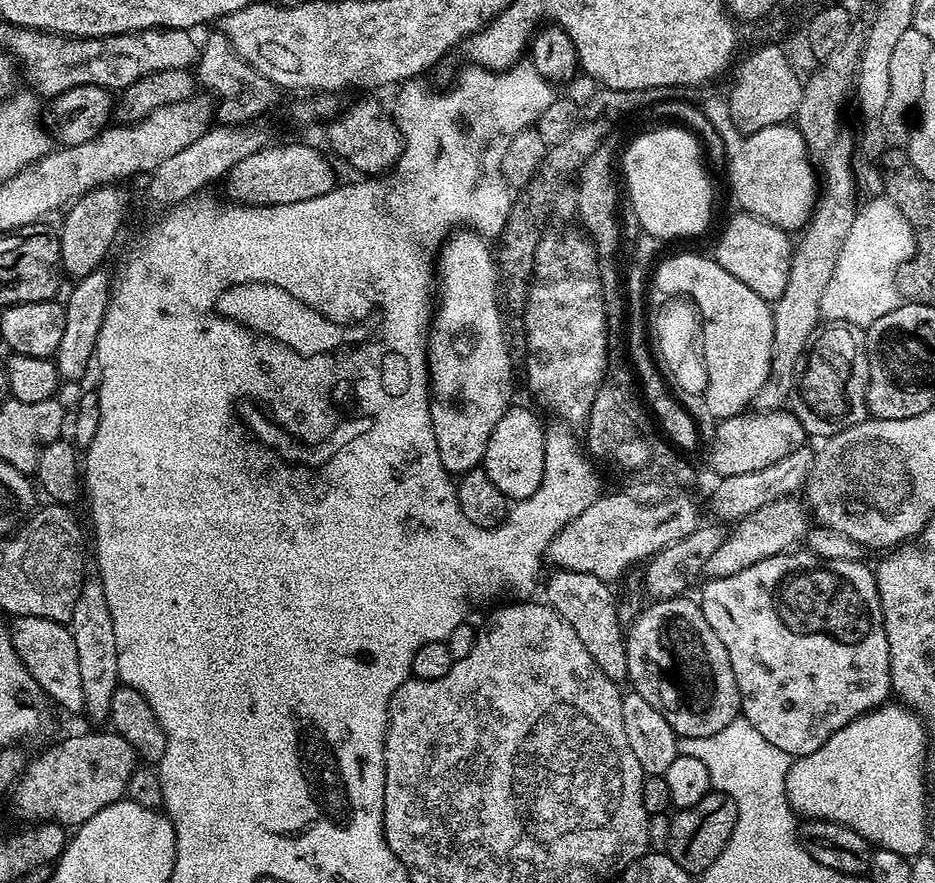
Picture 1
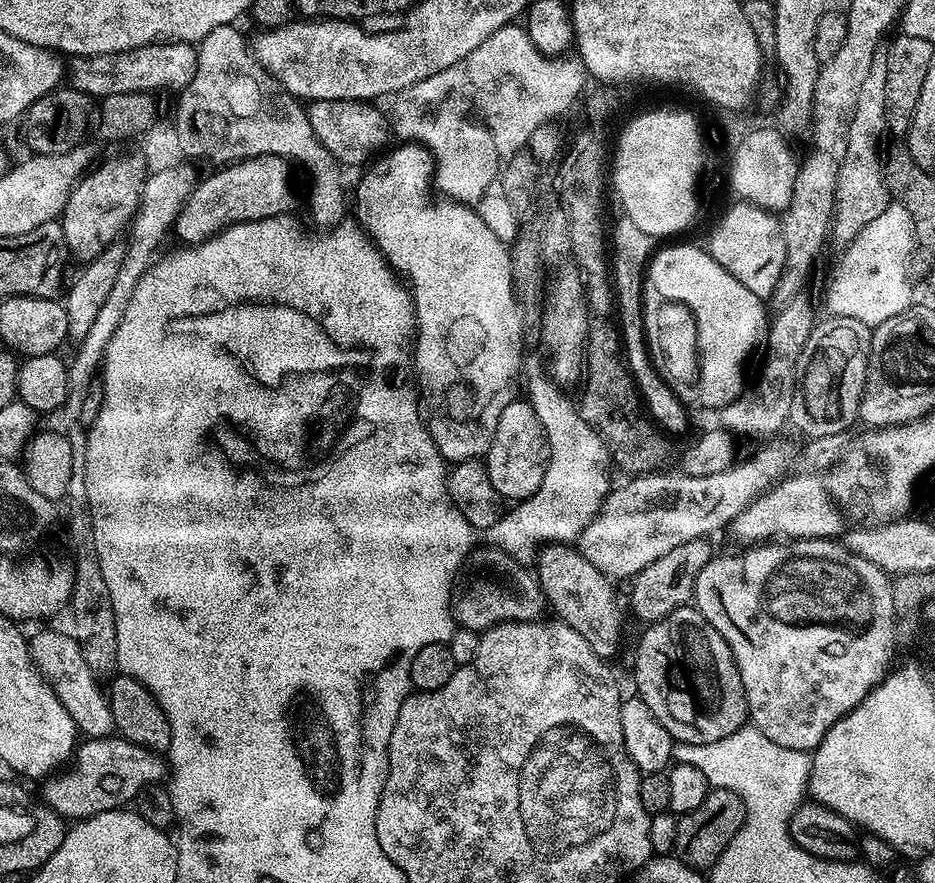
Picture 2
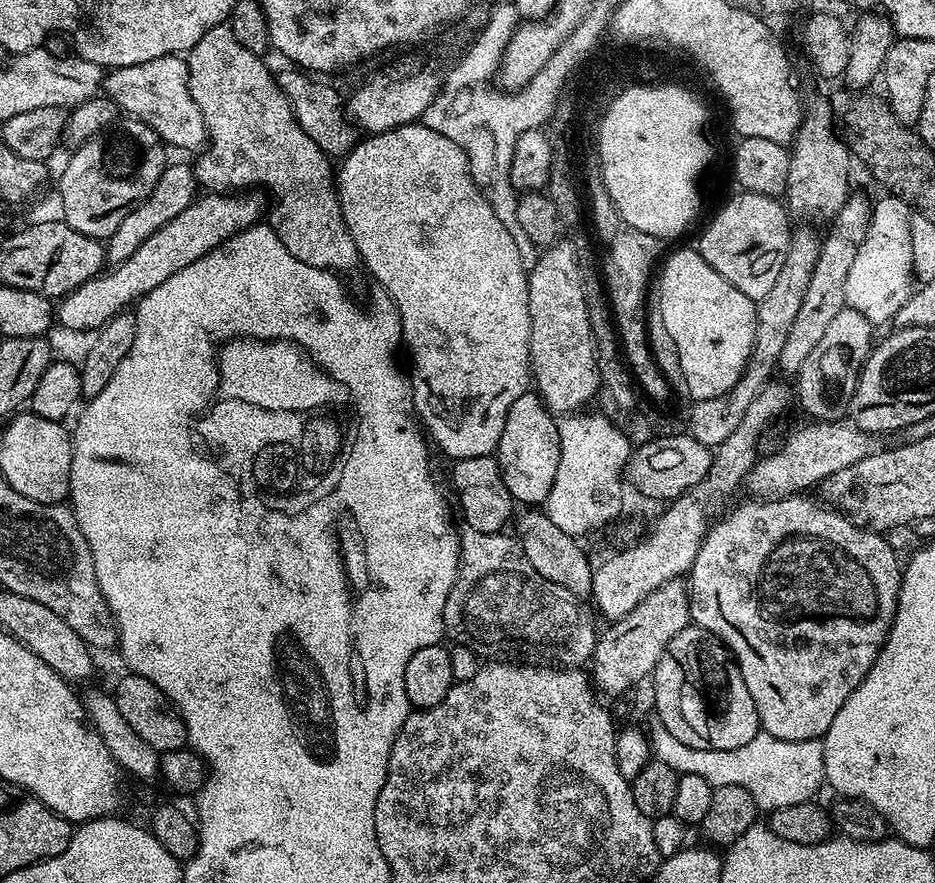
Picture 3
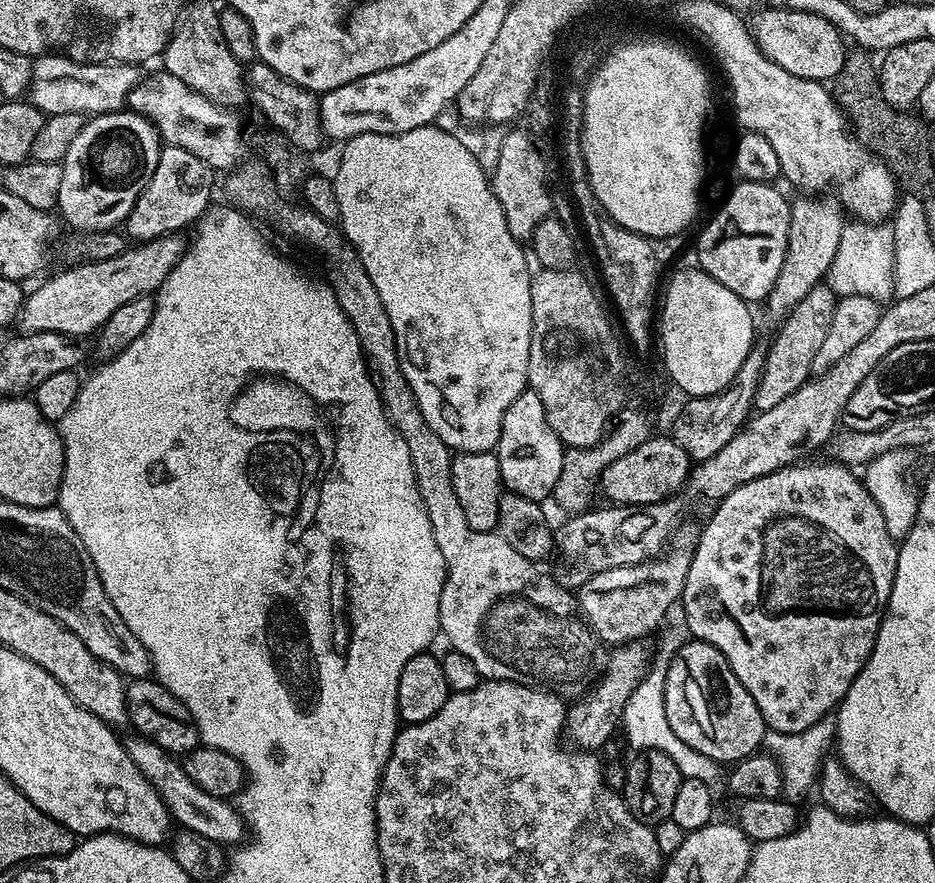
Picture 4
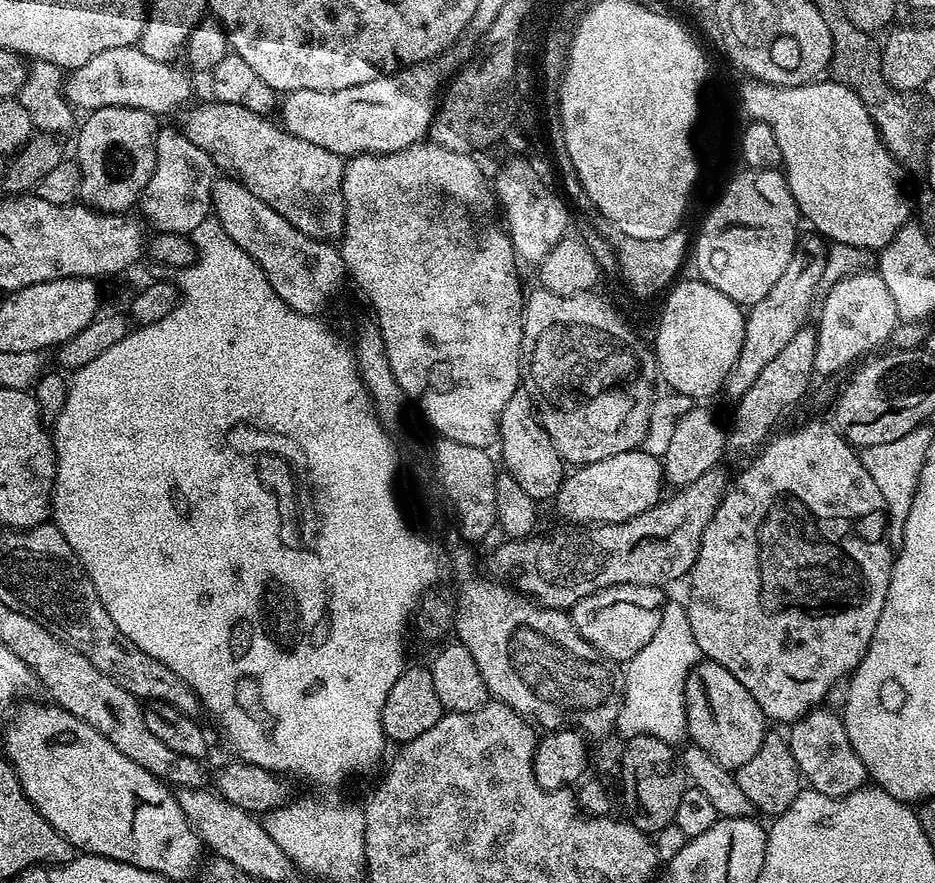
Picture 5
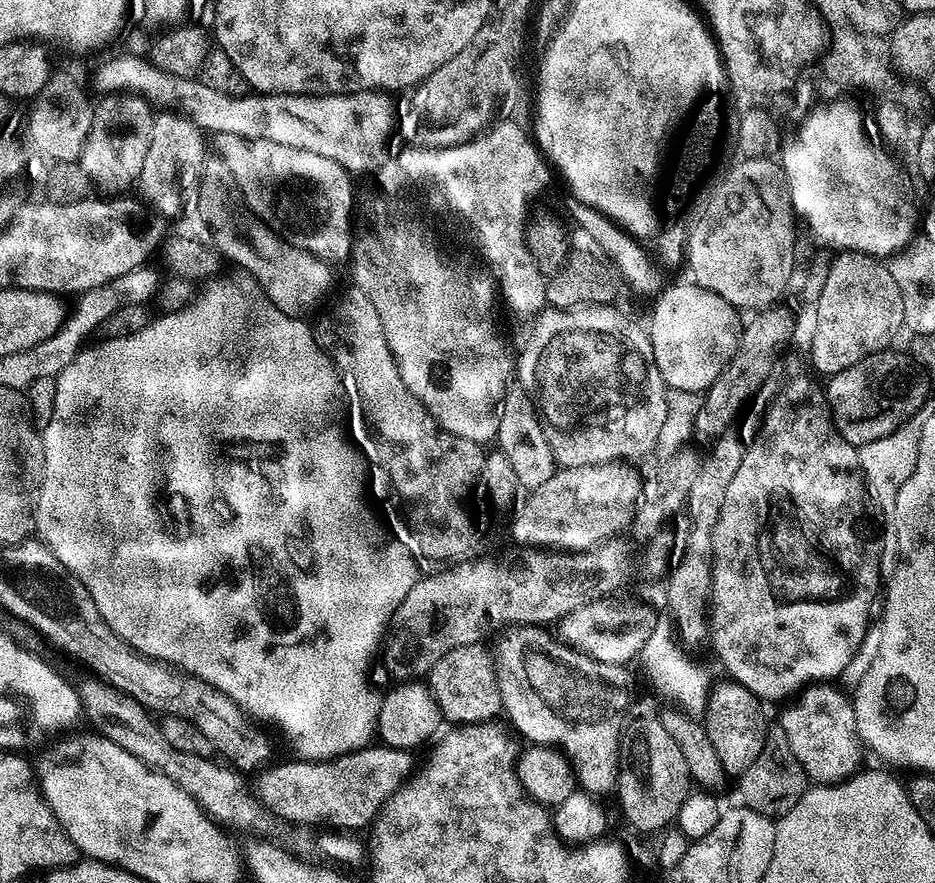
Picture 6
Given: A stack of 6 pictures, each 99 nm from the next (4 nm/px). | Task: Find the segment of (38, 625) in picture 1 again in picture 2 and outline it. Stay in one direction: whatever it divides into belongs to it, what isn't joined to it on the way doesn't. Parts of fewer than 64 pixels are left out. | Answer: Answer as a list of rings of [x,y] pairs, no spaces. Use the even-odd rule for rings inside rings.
[[[40,632],[36,637],[31,637],[32,661],[36,668],[48,681],[48,685],[54,690],[58,702],[66,706],[66,714],[74,718],[77,729],[85,737],[101,740],[116,732],[114,714],[105,689],[96,681],[97,674],[94,668],[87,664],[82,650],[76,642],[75,636],[64,632]]]

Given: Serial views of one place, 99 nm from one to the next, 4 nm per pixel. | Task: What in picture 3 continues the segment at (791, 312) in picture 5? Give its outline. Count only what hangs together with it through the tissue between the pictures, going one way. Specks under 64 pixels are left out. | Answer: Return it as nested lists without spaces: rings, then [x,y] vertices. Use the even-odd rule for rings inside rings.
[[[816,100],[806,108],[806,115],[790,145],[788,157],[788,187],[786,207],[793,217],[801,216],[801,221],[831,221],[848,201],[848,175],[852,172],[852,156],[848,148],[836,137],[832,129],[832,108],[824,100]]]

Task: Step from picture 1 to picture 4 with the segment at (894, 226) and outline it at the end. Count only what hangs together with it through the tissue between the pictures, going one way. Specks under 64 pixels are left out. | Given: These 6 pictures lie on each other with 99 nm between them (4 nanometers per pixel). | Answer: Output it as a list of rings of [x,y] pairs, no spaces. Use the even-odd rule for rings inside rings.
[[[864,222],[845,223],[842,242],[838,242],[838,254],[826,277],[837,297],[865,296],[877,302],[893,299],[892,275],[894,274],[894,234],[891,223],[869,226]]]

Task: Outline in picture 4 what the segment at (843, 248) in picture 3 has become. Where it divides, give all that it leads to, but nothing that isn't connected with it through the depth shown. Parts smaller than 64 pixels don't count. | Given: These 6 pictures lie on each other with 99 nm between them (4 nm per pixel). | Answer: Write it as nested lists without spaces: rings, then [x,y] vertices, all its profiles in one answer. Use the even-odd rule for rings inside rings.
[[[821,282],[814,286],[814,290],[810,290],[810,294],[806,294],[806,298],[802,298],[802,302],[798,302],[798,306],[794,306],[794,310],[790,310],[788,315],[779,321],[777,328],[780,329],[777,330],[772,345],[767,345],[764,353],[762,378],[758,382],[758,392],[754,394],[754,408],[757,413],[778,406],[778,402],[782,402],[782,398],[790,398],[790,394],[794,394],[794,390],[798,390],[798,386],[802,386],[813,375],[814,354],[818,354],[822,341],[826,339],[826,333],[830,330],[837,299],[838,297],[831,287],[827,283]]]

